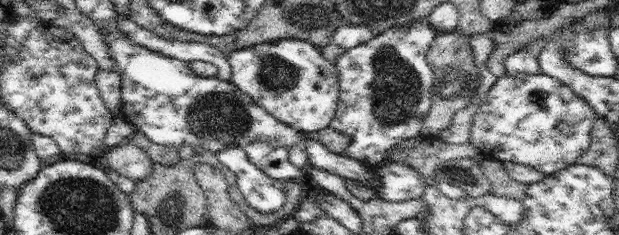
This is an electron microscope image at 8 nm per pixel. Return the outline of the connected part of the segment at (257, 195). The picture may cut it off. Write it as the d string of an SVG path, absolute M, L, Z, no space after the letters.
M228 147L220 151L217 157L220 164L237 177L238 189L252 208L260 213L270 213L286 204L286 181L273 179L260 171L254 163L248 161L244 148Z

